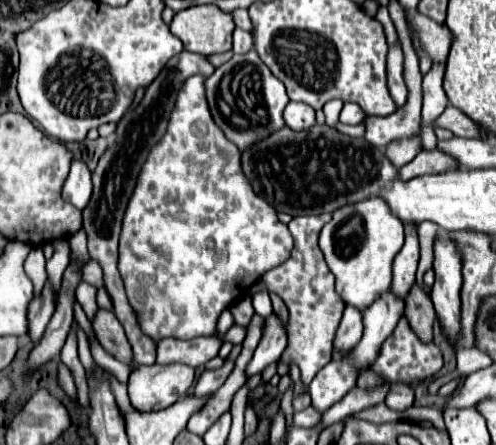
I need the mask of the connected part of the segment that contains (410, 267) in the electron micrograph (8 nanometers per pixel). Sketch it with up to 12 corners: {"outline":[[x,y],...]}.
{"outline":[[405,226],[405,244],[393,260],[393,284],[405,300],[419,262],[417,226]]}

